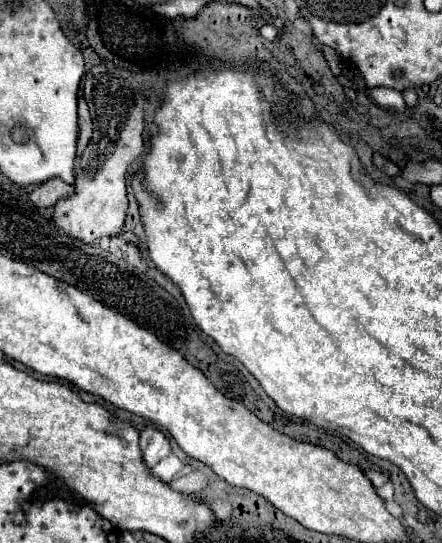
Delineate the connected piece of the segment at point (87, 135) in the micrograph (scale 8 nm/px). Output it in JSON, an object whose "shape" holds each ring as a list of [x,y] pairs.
{"shape":[[[79,92],[79,148],[77,148],[79,154],[87,148],[87,144],[91,142],[91,136],[93,136],[93,122],[91,122],[85,98]]]}

